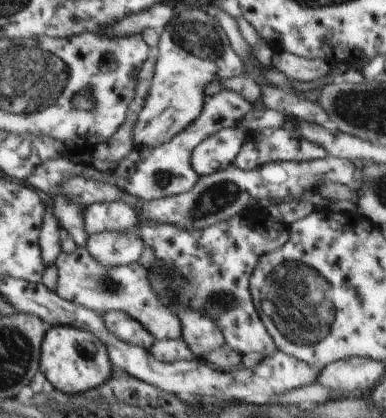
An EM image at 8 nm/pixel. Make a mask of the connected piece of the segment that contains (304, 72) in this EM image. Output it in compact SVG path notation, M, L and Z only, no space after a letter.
M273 50L275 68L279 70L289 81L301 80L311 82L327 76L333 69L330 63L319 59L306 59L297 55Z

